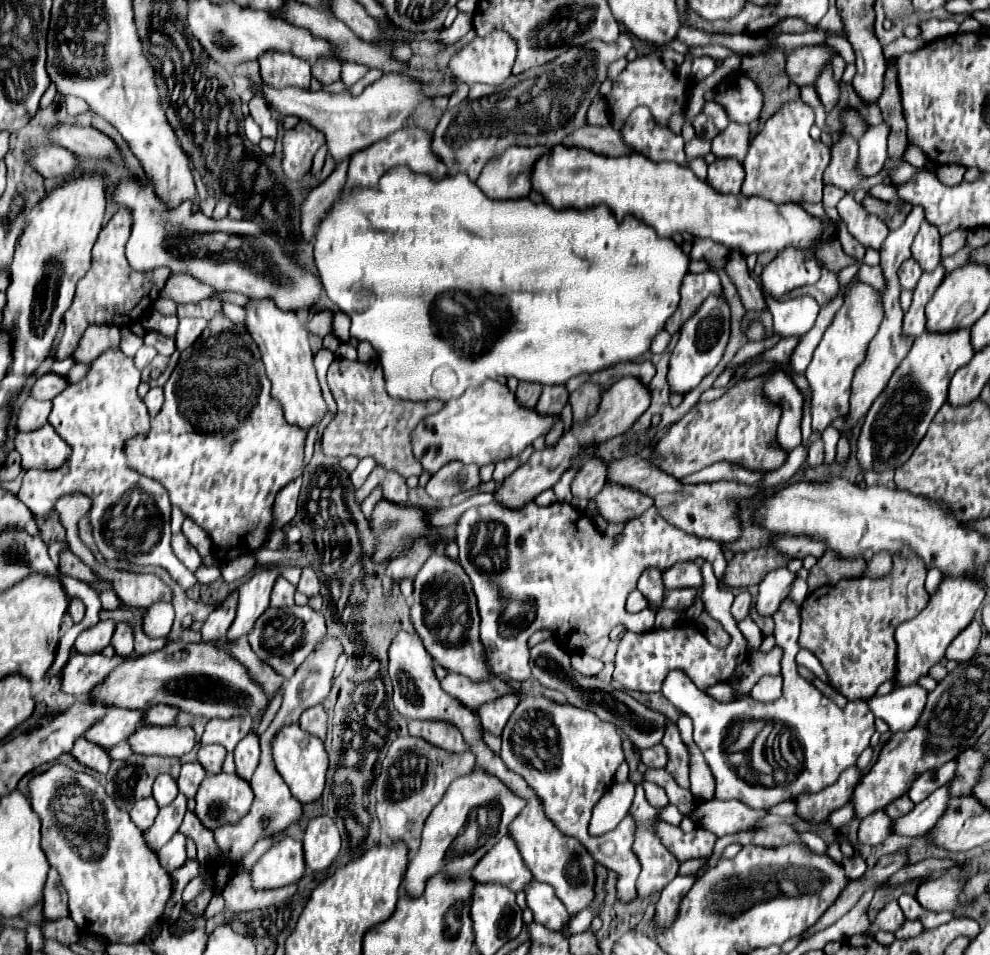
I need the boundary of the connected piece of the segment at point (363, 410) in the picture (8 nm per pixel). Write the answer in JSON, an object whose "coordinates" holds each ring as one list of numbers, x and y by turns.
{"coordinates":[[335,358,327,372,327,384,337,402,337,416,323,430,323,452,329,456,345,458,345,456,373,456,387,470,397,470,405,478,419,476,423,472,421,464,413,456,411,436,413,428,429,416,431,412,439,412,443,402,409,402,401,398,391,398,385,392,385,380,381,372,381,364,377,360,371,362,351,362,347,358]]}

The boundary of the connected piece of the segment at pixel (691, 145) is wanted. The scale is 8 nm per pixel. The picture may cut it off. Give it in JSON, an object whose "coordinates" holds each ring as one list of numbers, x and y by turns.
{"coordinates":[[695,136,691,142,685,144,685,154,687,154,687,162,691,158,697,158,697,156,705,156,711,152,711,140,705,140,703,136]]}

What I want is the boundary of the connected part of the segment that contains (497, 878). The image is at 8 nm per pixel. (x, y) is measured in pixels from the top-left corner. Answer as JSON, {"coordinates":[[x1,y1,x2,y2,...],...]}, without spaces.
{"coordinates":[[503,836,471,870,471,878,477,882,499,882,513,892,525,888,531,880,531,872,523,864,523,858,509,836]]}

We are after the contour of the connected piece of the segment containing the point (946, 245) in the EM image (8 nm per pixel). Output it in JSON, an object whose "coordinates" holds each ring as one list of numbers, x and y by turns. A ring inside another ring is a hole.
{"coordinates":[[955,230,955,232,947,234,947,236,943,236,943,240,941,240,941,256,943,258,945,256,953,256,961,248,965,248,965,244,967,244,965,230]]}

